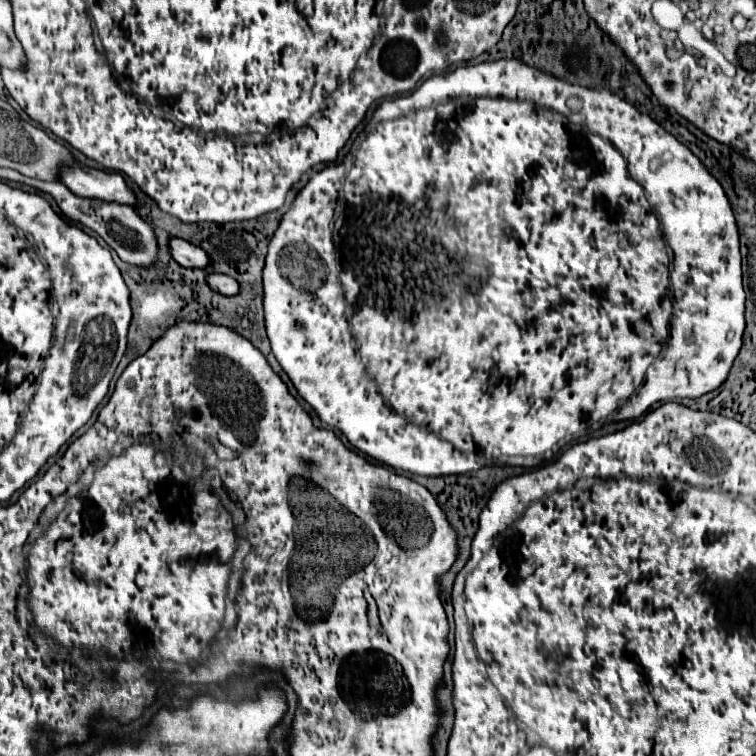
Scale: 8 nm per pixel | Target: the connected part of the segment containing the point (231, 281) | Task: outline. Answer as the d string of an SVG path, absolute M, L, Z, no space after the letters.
M211 274L211 276L207 276L207 282L209 282L209 286L215 292L219 292L223 296L235 296L235 294L239 294L239 282L235 278L231 278L231 276Z

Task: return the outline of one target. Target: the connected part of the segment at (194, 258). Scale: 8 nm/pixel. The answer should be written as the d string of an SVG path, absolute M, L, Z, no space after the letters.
M171 238L171 252L175 260L185 268L207 268L211 266L211 258L203 248L197 248L181 238Z

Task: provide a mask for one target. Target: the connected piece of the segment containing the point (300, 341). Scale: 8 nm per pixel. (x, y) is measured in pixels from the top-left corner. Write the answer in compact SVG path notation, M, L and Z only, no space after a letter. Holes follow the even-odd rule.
M497 60L497 62L483 62L483 64L475 64L475 66L463 66L463 68L457 68L455 72L451 72L451 74L447 74L447 76L433 76L433 78L429 78L427 82L423 82L421 84L421 88L415 88L411 94L407 94L407 96L403 96L403 98L395 98L395 100L387 100L387 102L383 102L379 108L377 108L377 112L373 114L373 118L371 118L371 122L367 124L367 130L363 132L363 136L361 136L361 140L353 146L353 150L351 150L351 154L345 158L345 162L343 164L333 164L333 166L327 166L327 168L323 168L319 174L315 174L307 184L305 184L305 188L297 194L297 200L295 200L295 204L285 212L285 216L283 216L283 220L281 220L281 224L279 224L279 228L277 228L277 232L275 232L275 236L271 238L271 244L269 244L269 252L267 252L267 260L265 260L265 270L263 270L263 288L265 288L265 326L267 326L267 336L269 336L269 340L271 340L271 348L273 348L273 354L277 356L277 360L279 360L279 364L281 364L281 368L287 372L287 376L291 378L291 382L295 384L295 388L297 388L297 392L299 392L299 396L307 402L307 404L311 404L315 410L317 410L317 414L319 414L319 418L325 422L325 424L329 424L333 430L339 430L339 432L343 432L347 438L349 438L349 442L355 446L355 448L359 448L361 452L365 452L365 454L369 454L369 456L373 456L373 458L377 458L377 460L381 460L381 462L385 462L385 464L389 464L391 468L395 468L395 470L405 470L405 472L411 472L411 474L423 474L423 476L447 476L447 474L459 474L459 472L471 472L471 470L475 470L477 468L477 462L475 462L475 458L473 456L467 456L467 454L479 454L479 456L485 456L485 458L499 458L499 456L518 456L518 463L515 465L521 467L533 467L541 458L537 456L529 456L529 454L545 454L545 452L549 452L549 450L555 450L561 442L565 442L565 440L569 440L569 438L581 438L581 436L585 436L587 434L587 430L591 432L593 428L597 428L599 426L599 422L605 422L607 420L607 416L611 418L611 421L619 422L623 420L635 420L635 418L641 418L651 406L655 406L655 404L659 404L659 402L667 402L667 400L679 400L679 398L697 398L697 396L703 396L703 394L707 394L707 392L711 392L711 390L715 390L717 386L721 386L723 384L723 380L727 378L727 374L729 374L729 370L731 370L731 364L733 364L733 360L735 360L735 356L739 354L739 348L741 348L741 336L743 336L743 330L745 330L745 290L743 290L743 282L741 282L741 276L743 276L743 272L741 272L741 254L739 254L739 232L737 232L737 224L735 224L735 218L733 218L733 210L731 210L731 206L729 206L729 200L727 200L727 196L725 196L725 192L723 192L723 188L721 188L721 184L707 172L707 168L699 162L699 158L695 158L695 154L691 154L691 150L687 150L687 146L683 146L679 140L675 140L669 132L665 132L655 120L651 120L647 114L641 114L639 110L635 110L631 104L627 104L625 100L621 100L617 94L613 94L613 92L609 92L609 90L589 90L589 88L583 88L583 86L577 86L577 84L567 84L567 82L563 82L563 80L557 80L555 76L551 76L551 74L547 74L547 72L541 72L541 70L537 70L537 68L531 68L531 66L527 66L527 64L523 64L523 62L519 62L519 60ZM571 100L579 100L579 104L577 104L577 108L573 106L573 102ZM441 142L441 162L431 162L431 150L433 150L433 146L437 146ZM427 192L435 192L435 196L437 198L427 198ZM665 242L667 242L667 246L673 250L673 266L671 266L671 292L673 292L673 314L671 314L671 296L669 296L669 262L671 262L671 258L669 258L669 252L667 252L667 246L665 246ZM455 256L459 256L459 260L455 260L455 274L449 270L449 266L445 266L445 258L455 258ZM367 310L371 310L373 312L373 354L369 354L369 352L365 352L365 350L359 350L357 348L357 354L359 354L359 358L357 358L357 354L355 354L355 348L353 348L353 338L351 338L351 332L349 332L349 324L351 324L351 330L363 330L363 326L361 326L361 322L365 322L365 320L361 320L361 316L365 316L367 314Z

